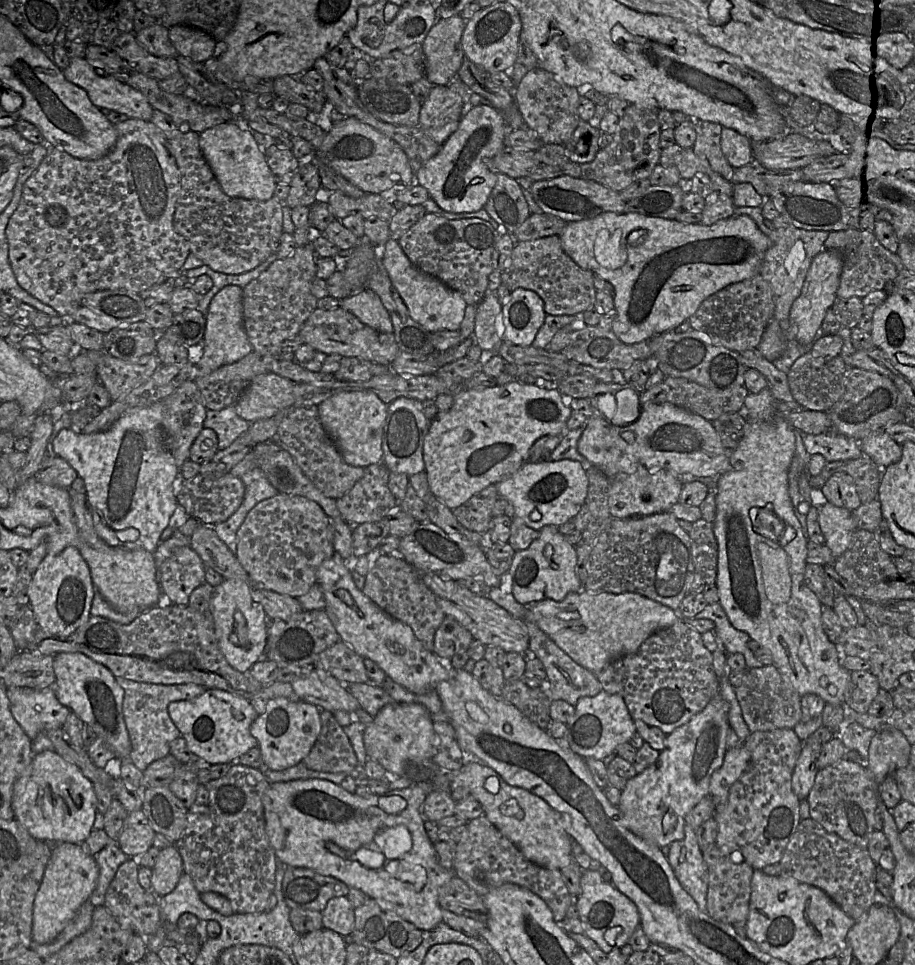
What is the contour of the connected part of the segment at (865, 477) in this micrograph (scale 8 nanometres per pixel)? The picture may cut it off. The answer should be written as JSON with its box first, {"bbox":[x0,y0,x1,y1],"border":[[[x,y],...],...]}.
{"bbox":[810,455,883,504],"border":[[[862,455],[854,460],[827,462],[819,475],[811,477],[810,485],[813,489],[821,489],[828,479],[837,473],[845,473],[853,478],[862,504],[877,499],[883,469],[870,458]]]}

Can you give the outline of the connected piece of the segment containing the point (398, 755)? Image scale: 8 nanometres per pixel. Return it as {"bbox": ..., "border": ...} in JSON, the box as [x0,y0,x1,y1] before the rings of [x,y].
{"bbox":[364,703,439,777],"border":[[[388,703],[364,732],[364,746],[369,759],[378,762],[393,777],[407,776],[410,765],[429,764],[439,745],[433,730],[433,716],[420,704]]]}

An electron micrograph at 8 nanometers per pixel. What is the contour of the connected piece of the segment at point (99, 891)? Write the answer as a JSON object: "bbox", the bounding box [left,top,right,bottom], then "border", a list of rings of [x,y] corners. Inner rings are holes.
{"bbox":[90,841,130,907],"border":[[[109,841],[97,855],[95,860],[99,868],[99,877],[96,887],[90,896],[94,907],[104,904],[105,894],[110,882],[113,880],[119,866],[130,859],[116,842]]]}

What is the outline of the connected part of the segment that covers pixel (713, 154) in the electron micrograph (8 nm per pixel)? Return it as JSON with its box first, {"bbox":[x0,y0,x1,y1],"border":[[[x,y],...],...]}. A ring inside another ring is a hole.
{"bbox":[692,120,733,181],"border":[[[694,120],[694,127],[696,140],[692,146],[693,151],[698,156],[707,159],[712,170],[729,181],[733,167],[728,163],[721,150],[723,126],[706,120]]]}

